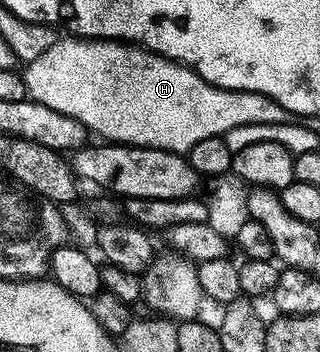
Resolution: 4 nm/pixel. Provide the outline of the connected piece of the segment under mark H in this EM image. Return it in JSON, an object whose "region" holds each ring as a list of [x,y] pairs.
{"region":[[[60,37],[48,51],[26,63],[22,75],[27,97],[32,102],[45,104],[45,108],[53,108],[77,119],[88,131],[95,133],[96,130],[103,137],[100,139],[125,146],[148,146],[186,155],[187,150],[197,144],[197,140],[218,138],[238,126],[288,121],[287,110],[264,94],[222,90],[209,84],[196,70],[184,66],[182,62],[162,58],[142,46],[106,38],[66,37]]]}

